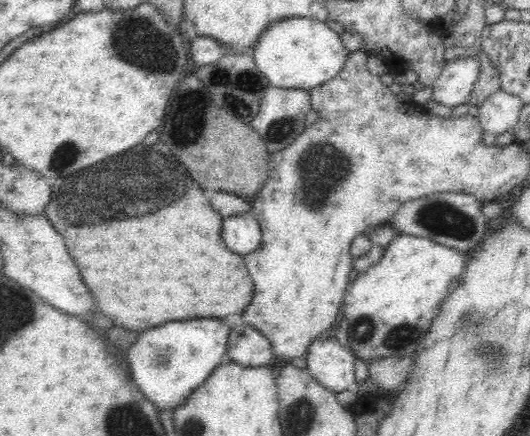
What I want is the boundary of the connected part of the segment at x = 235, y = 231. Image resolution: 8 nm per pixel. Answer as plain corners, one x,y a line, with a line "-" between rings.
251,210
244,215
223,218
220,235
226,248
242,257
256,251
262,239
259,223

